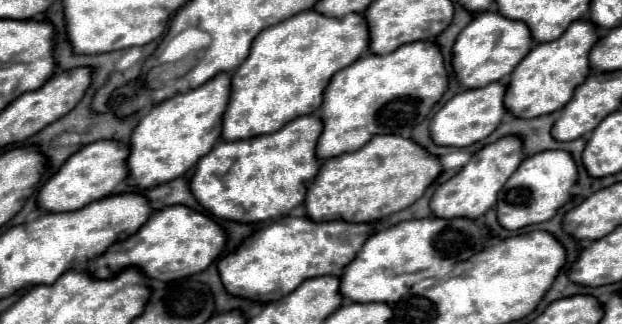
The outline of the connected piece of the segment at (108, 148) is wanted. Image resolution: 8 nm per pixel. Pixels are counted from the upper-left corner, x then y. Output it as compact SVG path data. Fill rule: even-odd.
M101 140L83 146L79 152L69 156L65 164L41 186L37 194L37 208L53 214L71 212L109 196L115 190L115 186L127 178L127 164L125 164L127 154L129 154L127 144L113 140Z

